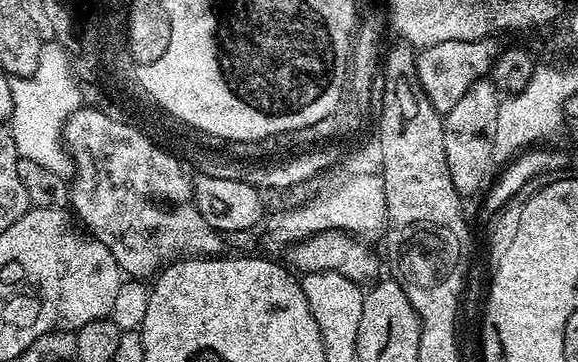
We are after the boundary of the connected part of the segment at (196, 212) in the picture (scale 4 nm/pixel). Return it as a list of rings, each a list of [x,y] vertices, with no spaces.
[[[80,107],[64,123],[62,143],[70,154],[73,166],[73,176],[69,181],[69,188],[71,190],[70,208],[73,210],[74,216],[81,222],[82,228],[101,243],[105,243],[105,247],[109,247],[109,251],[113,251],[113,259],[117,259],[119,268],[123,270],[128,278],[154,278],[164,266],[176,259],[182,258],[184,255],[219,255],[224,252],[222,241],[224,238],[221,236],[220,230],[212,222],[208,221],[207,218],[203,217],[201,211],[195,205],[195,194],[192,186],[189,184],[189,177],[187,181],[188,170],[184,168],[178,158],[171,161],[171,158],[174,156],[173,154],[169,157],[163,157],[163,153],[159,153],[159,149],[151,149],[151,145],[147,145],[146,134],[141,130],[127,125],[127,122],[123,119],[101,115],[95,108]]]

